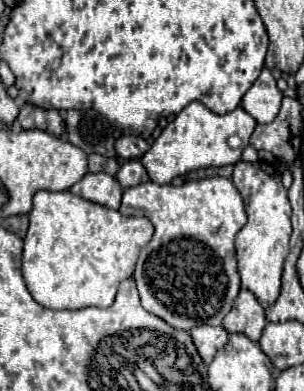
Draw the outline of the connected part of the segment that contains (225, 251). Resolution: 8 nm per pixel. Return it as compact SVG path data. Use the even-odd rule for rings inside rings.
M211 177L179 187L147 181L123 191L119 211L143 215L155 227L153 241L141 251L133 273L141 305L175 329L221 325L239 293L233 241L247 223L245 205L233 181Z

